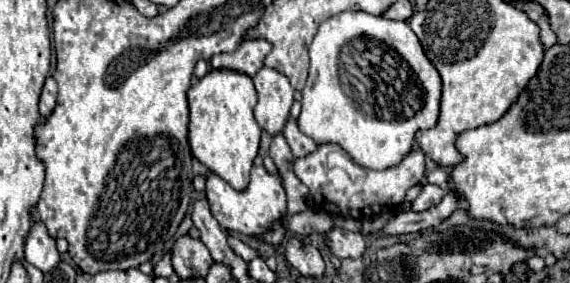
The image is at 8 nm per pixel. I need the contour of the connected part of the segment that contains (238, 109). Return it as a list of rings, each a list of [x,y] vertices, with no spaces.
[[[219,68],[209,70],[189,90],[189,144],[193,156],[203,162],[211,172],[227,180],[235,190],[249,184],[249,172],[259,148],[261,128],[253,118],[257,104],[257,90],[251,76]]]

